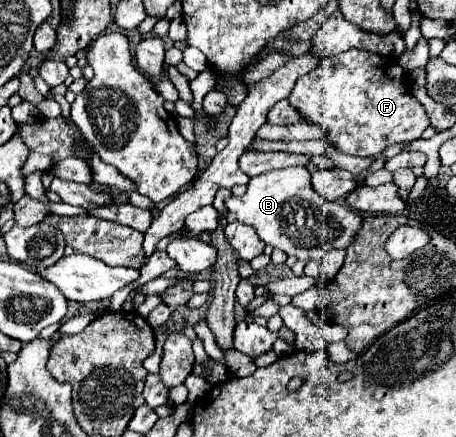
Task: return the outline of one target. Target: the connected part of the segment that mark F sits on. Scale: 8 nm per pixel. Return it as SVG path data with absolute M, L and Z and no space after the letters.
M347 50L319 64L301 76L291 90L289 102L311 122L329 130L329 142L351 156L375 156L385 148L421 138L429 126L429 116L407 90L407 78L395 58Z

